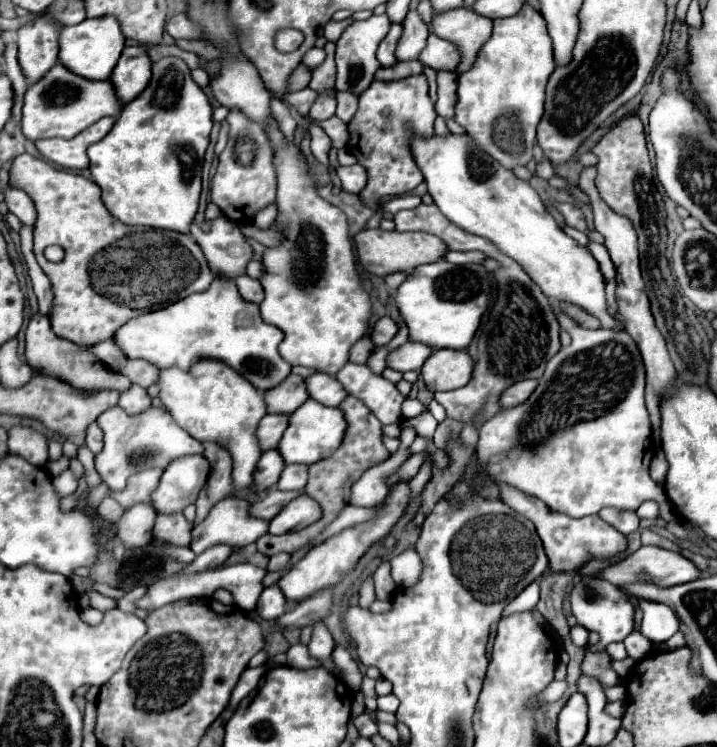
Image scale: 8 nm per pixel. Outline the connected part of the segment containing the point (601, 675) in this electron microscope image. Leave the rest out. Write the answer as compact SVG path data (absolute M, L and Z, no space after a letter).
M586 649L584 661L582 661L582 673L596 677L603 687L615 686L619 677L612 669L610 662L611 657L606 651Z

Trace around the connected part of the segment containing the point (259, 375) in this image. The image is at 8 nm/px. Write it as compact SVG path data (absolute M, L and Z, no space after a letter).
M214 279L202 293L188 295L164 309L130 319L114 333L114 343L130 359L144 359L158 369L188 369L194 357L220 359L234 367L254 387L266 391L290 375L290 365L278 355L278 343L282 337L284 333L278 327L262 321L256 303L248 303L240 297L232 281Z

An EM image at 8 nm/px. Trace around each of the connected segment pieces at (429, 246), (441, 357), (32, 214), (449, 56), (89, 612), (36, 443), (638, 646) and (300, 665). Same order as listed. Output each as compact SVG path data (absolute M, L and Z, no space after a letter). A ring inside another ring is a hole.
M362 229L354 235L356 253L360 265L372 275L388 275L394 271L410 271L418 265L442 259L446 245L438 241L438 237L428 233L400 233L400 231L382 231L382 229Z
M436 349L422 365L420 375L426 387L436 391L452 391L470 381L474 361L466 351L452 351L452 349Z
M6 185L6 187L4 187L4 201L6 201L8 209L10 209L24 225L34 225L34 221L36 221L36 209L34 209L34 203L30 201L30 197L28 197L24 191Z
M434 33L428 35L426 47L424 47L424 51L420 53L418 59L420 59L422 65L426 65L434 71L456 71L456 65L460 61L454 45L450 45L448 41L442 41Z
M86 607L86 609L80 611L80 617L82 617L82 621L86 621L88 625L96 625L96 623L102 621L102 611L98 611L98 609L94 609L94 607Z
M12 427L8 433L8 449L12 455L20 455L36 467L44 467L48 461L46 439L30 427Z
M632 631L626 639L624 639L624 645L626 645L626 651L628 651L628 657L632 657L634 661L640 661L642 657L646 657L652 649L652 641L646 639L640 631Z
M292 645L286 653L288 665L296 667L296 669L310 669L310 667L318 667L320 663L316 659L312 659L308 655L308 647L306 645Z

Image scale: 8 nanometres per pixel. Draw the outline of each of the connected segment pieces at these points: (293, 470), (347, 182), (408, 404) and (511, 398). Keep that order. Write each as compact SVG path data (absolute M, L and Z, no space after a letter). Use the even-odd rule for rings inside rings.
M286 465L276 489L280 491L302 491L308 481L308 467L306 465Z
M352 165L352 167L338 167L336 169L340 181L342 181L342 189L346 193L360 193L366 187L368 181L368 173L362 165Z
M407 397L402 404L402 415L406 419L414 418L420 415L425 408L426 406L418 399L410 399L410 397Z
M526 379L526 381L514 383L510 389L506 389L506 393L502 393L502 405L516 407L516 405L526 403L526 399L536 391L536 387L538 387L536 379Z

